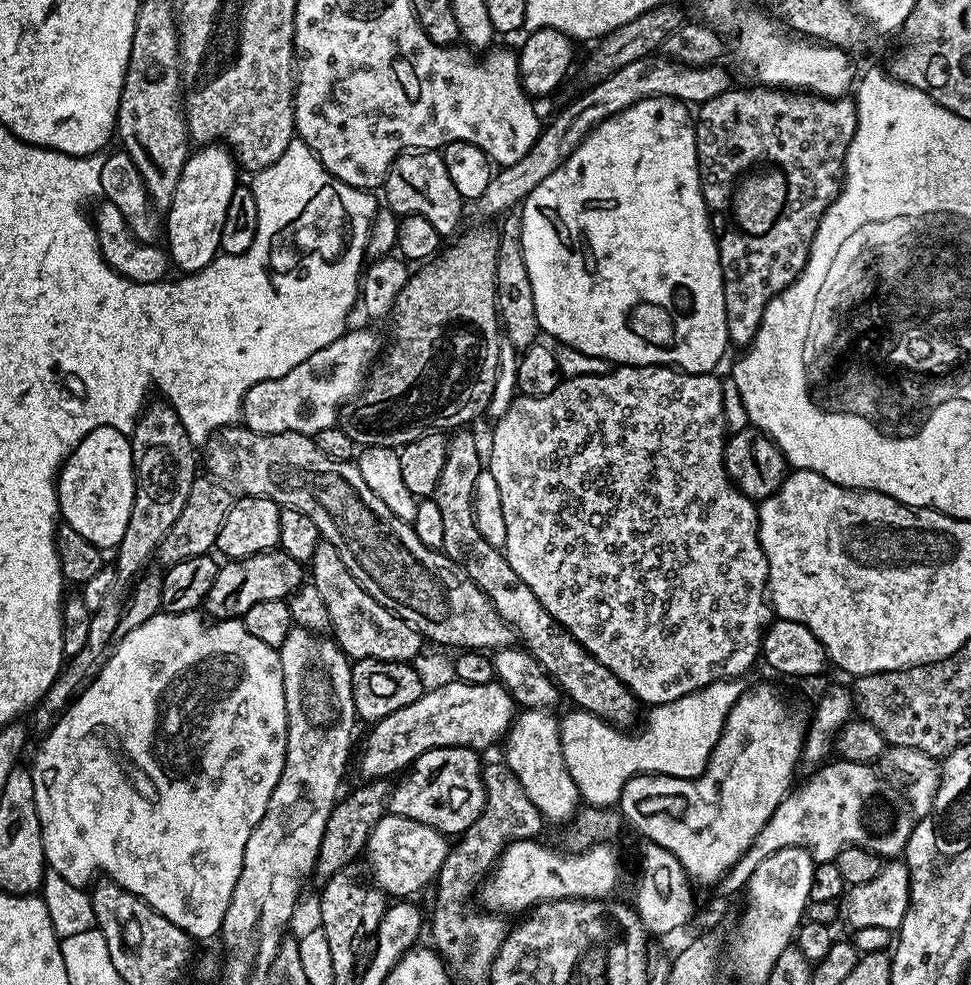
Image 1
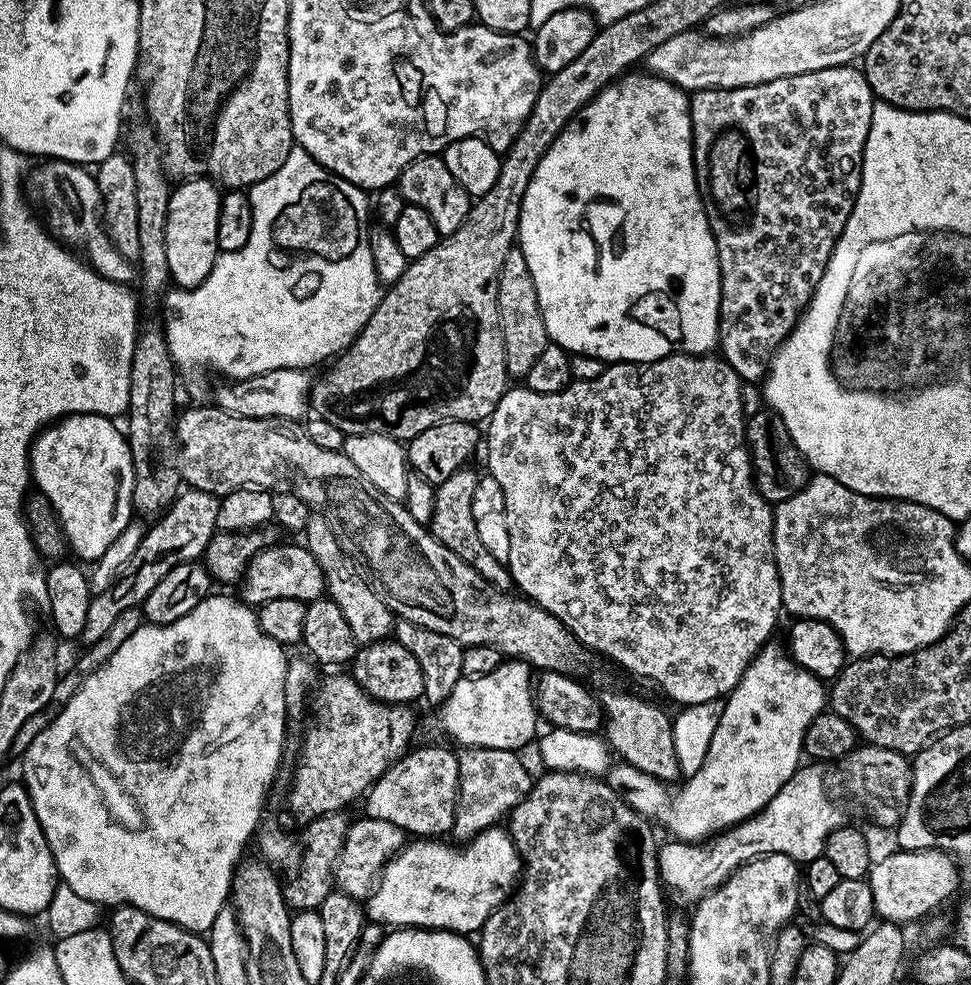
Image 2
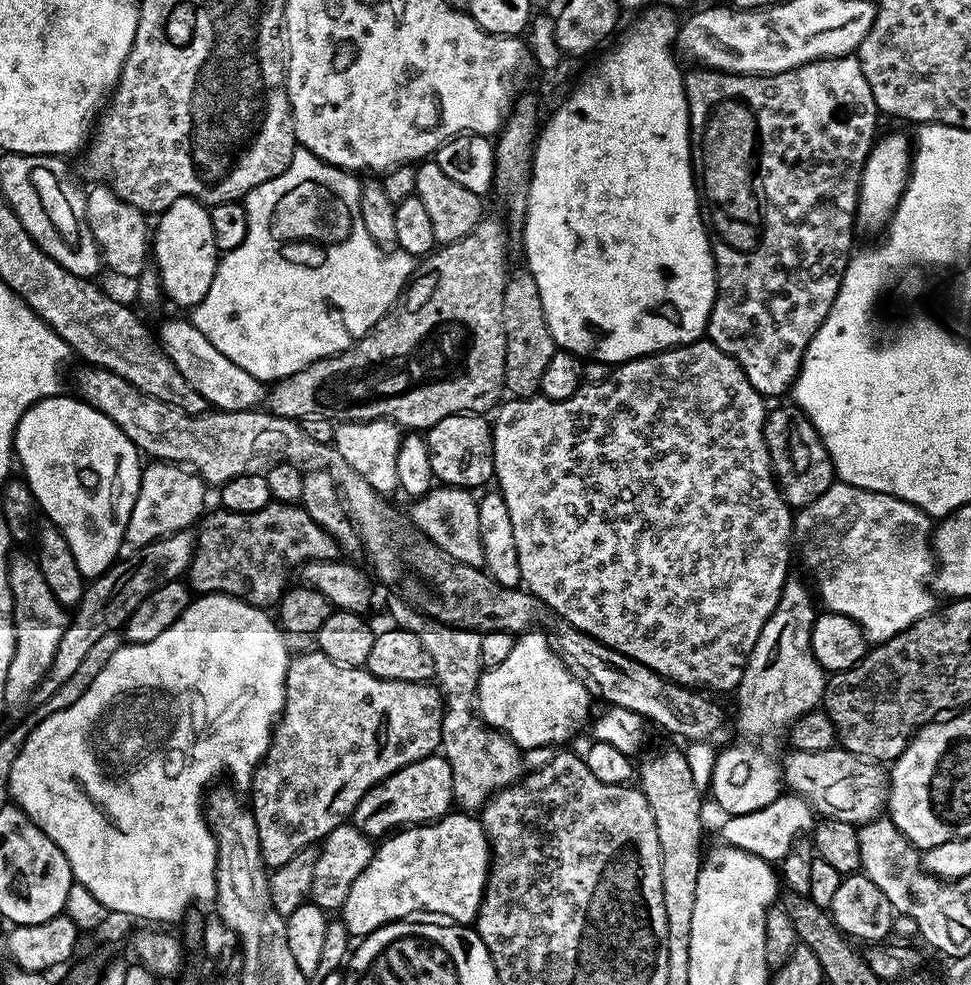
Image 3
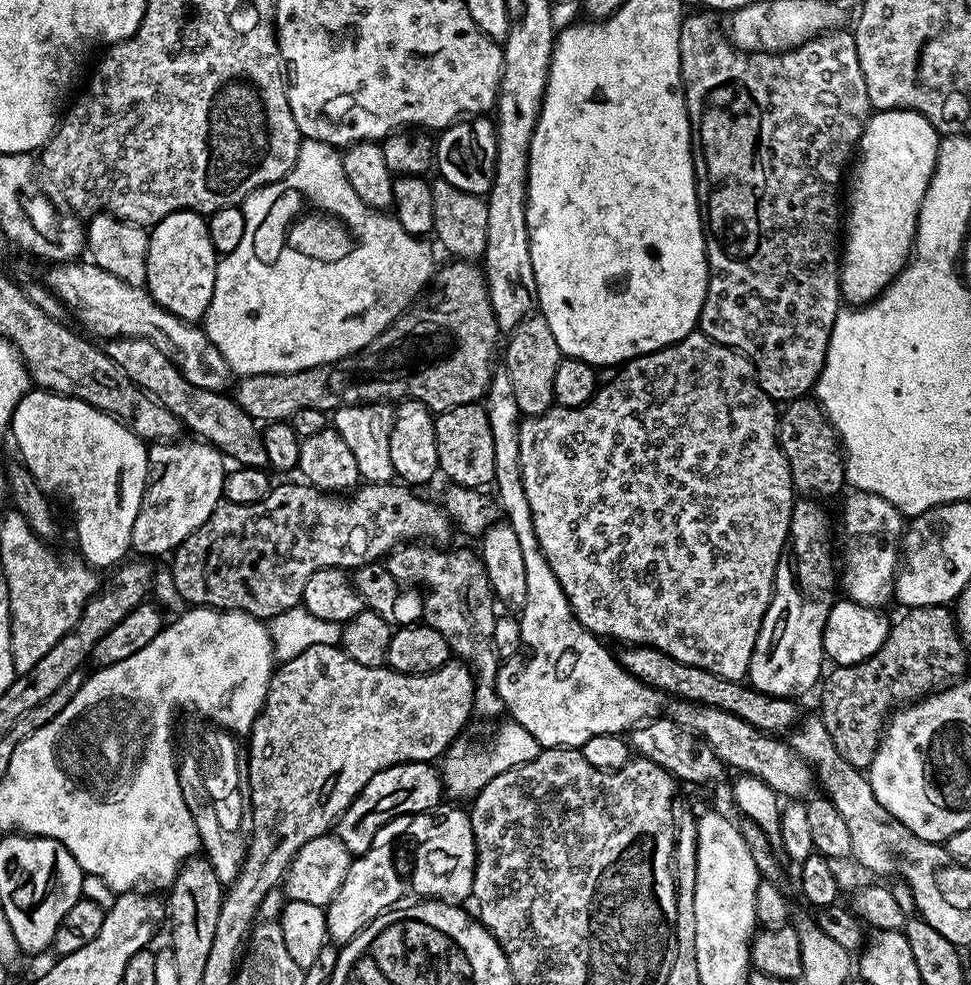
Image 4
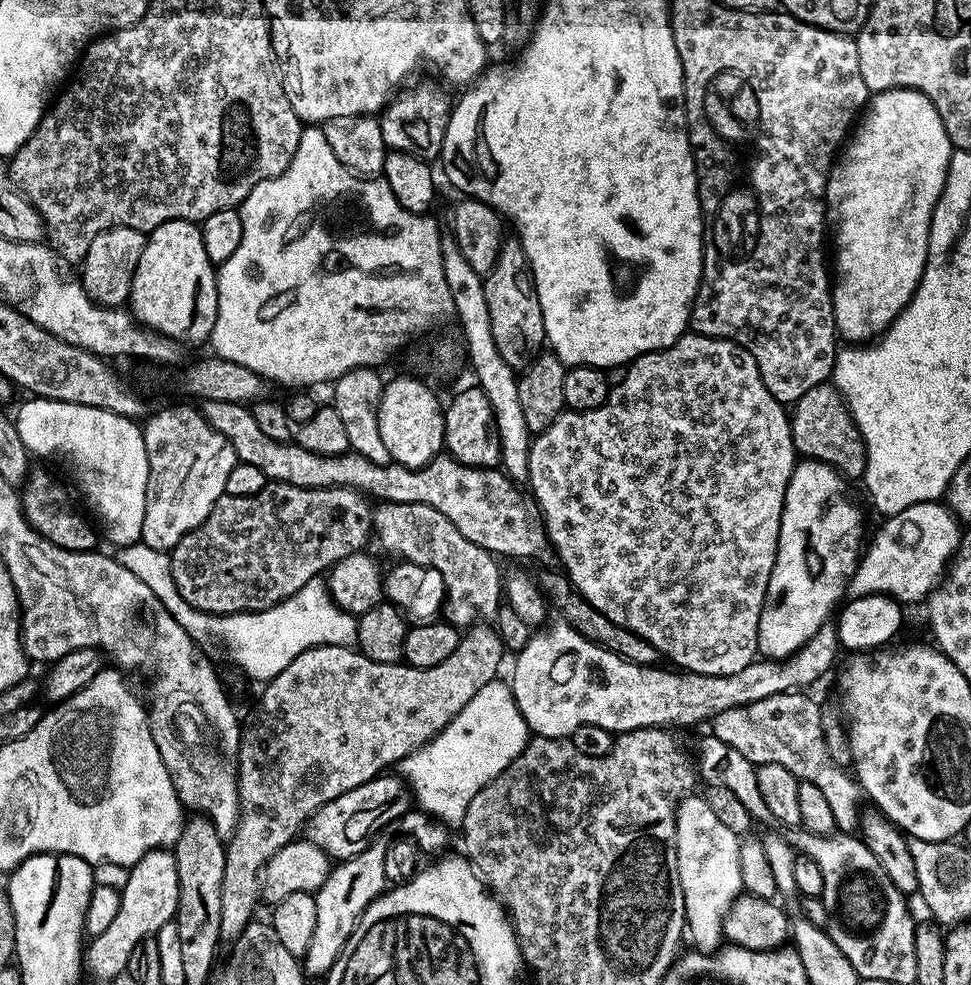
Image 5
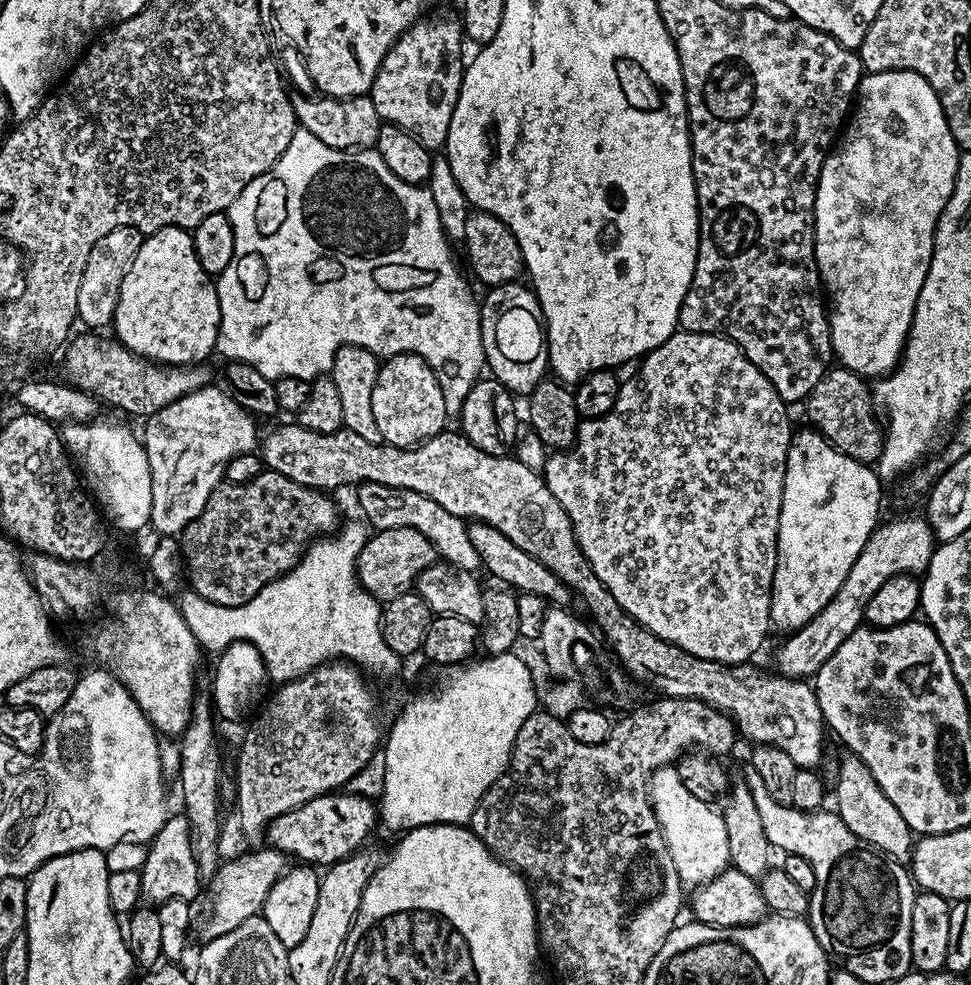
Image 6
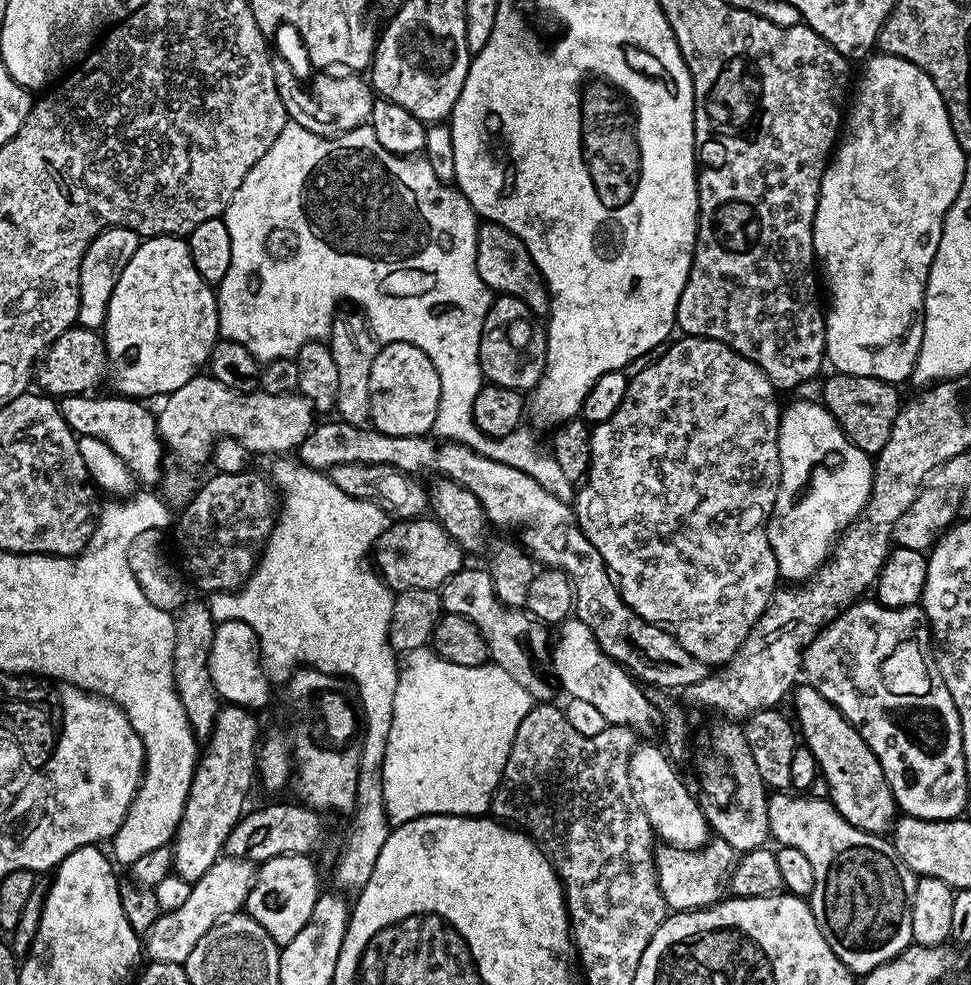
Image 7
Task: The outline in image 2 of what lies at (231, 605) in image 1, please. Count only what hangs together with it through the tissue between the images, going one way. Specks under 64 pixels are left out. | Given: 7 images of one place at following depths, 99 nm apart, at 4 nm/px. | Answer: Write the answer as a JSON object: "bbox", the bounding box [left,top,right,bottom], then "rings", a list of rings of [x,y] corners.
{"bbox":[239,542,326,606],"rings":[[[276,542],[264,548],[248,564],[247,570],[239,581],[239,588],[239,599],[249,606],[274,602],[278,598],[294,598],[295,600],[311,602],[321,599],[326,592],[322,566],[318,566],[318,562],[314,562],[307,547],[300,542],[297,544]]]}

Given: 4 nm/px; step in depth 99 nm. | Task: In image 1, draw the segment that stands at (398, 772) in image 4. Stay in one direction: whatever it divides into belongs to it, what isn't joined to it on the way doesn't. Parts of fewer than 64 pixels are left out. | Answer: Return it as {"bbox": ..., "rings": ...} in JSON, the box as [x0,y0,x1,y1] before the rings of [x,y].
{"bbox":[390,748,486,838],"rings":[[[435,748],[418,757],[411,768],[403,773],[400,785],[390,792],[391,815],[422,822],[434,830],[443,832],[449,838],[459,837],[482,814],[486,802],[484,789],[484,768],[480,764],[481,753],[475,748]]]}

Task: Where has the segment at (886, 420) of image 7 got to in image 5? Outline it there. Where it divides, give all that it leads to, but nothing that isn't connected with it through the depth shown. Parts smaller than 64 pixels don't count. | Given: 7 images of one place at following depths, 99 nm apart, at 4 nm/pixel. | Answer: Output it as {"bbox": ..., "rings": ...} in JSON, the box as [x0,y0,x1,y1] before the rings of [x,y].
{"bbox":[790,382,866,478],"rings":[[[825,382],[814,386],[814,390],[806,390],[806,394],[802,394],[802,398],[798,398],[791,409],[790,419],[792,441],[801,457],[821,460],[845,478],[863,477],[866,470],[864,439],[835,384]]]}

